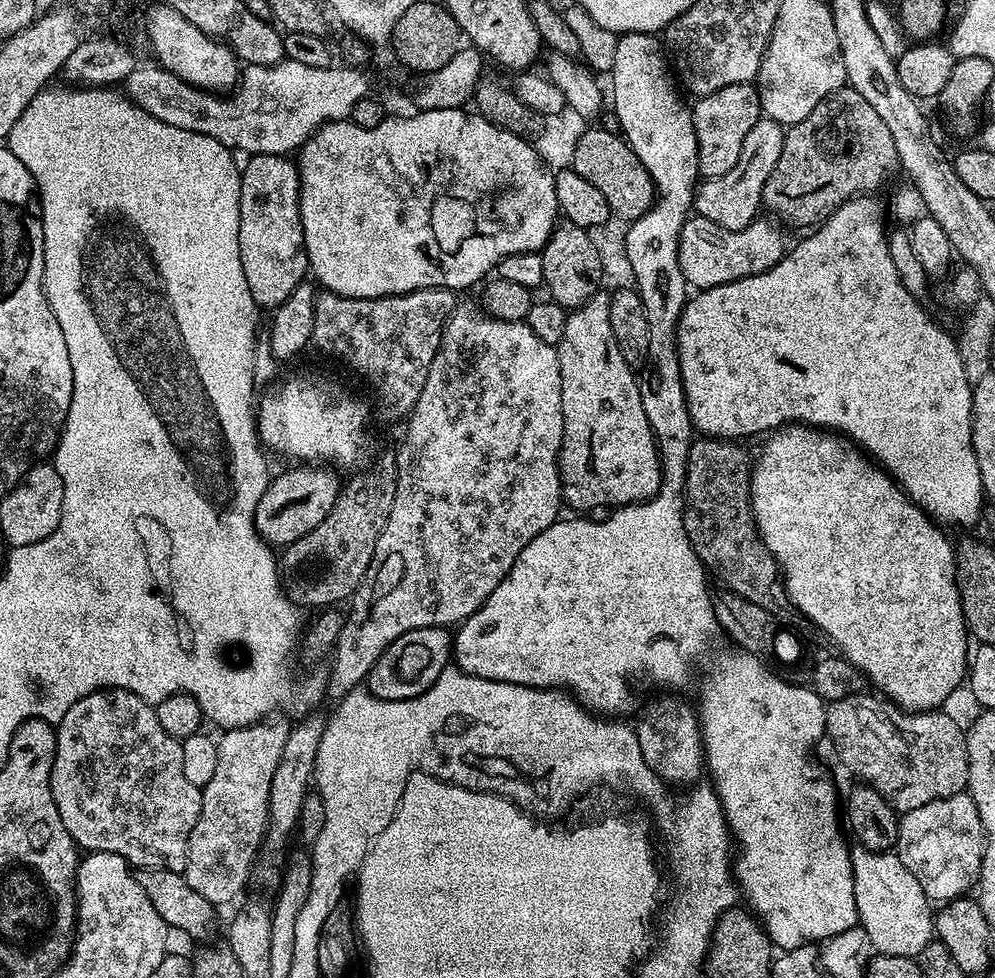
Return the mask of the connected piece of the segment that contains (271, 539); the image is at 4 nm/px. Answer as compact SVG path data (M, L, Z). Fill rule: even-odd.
M292 467L296 468L269 479L266 494L262 494L262 502L256 511L256 531L273 546L287 546L310 534L310 530L334 510L334 502L342 491L342 480L335 476L337 473L331 467Z

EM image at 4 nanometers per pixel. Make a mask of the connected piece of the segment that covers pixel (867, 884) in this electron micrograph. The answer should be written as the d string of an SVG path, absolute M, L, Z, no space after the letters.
M856 846L851 854L858 924L870 938L873 953L919 957L921 950L934 939L934 904L922 886L918 886L918 878L902 866L895 851L875 852Z

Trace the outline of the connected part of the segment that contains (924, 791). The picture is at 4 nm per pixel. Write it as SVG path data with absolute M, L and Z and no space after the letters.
M853 694L841 700L833 700L824 713L827 739L836 743L841 762L860 779L857 781L878 790L878 794L891 802L900 814L918 806L926 806L926 802L950 798L967 789L968 737L965 729L956 725L954 717L947 716L944 710L910 713L887 699L864 695Z

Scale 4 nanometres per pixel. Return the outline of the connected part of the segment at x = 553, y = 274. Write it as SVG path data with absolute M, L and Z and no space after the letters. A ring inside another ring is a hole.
M564 222L553 228L552 237L544 243L540 252L542 270L544 271L543 287L548 288L547 295L565 310L580 308L596 292L601 291L600 279L604 276L604 260L591 240L589 229L579 228Z

